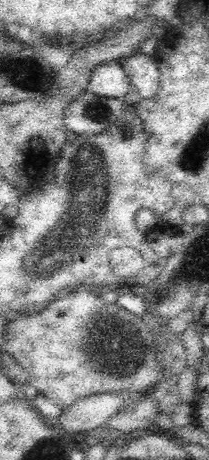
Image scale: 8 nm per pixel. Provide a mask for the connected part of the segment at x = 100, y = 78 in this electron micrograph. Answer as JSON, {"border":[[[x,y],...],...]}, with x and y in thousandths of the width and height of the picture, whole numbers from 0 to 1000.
{"border":[[[569,135],[478,139],[426,167],[416,193],[474,209],[593,217],[627,193],[612,165]]]}

